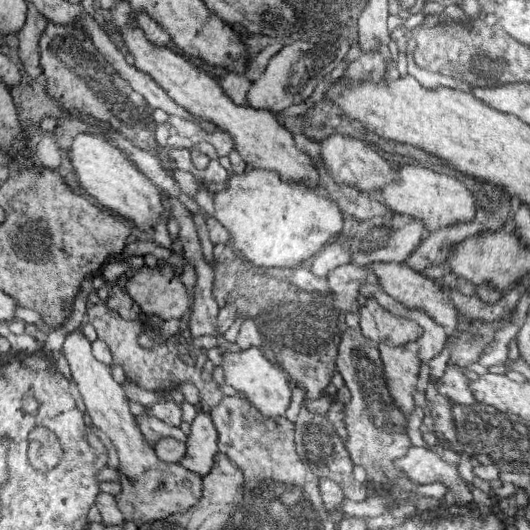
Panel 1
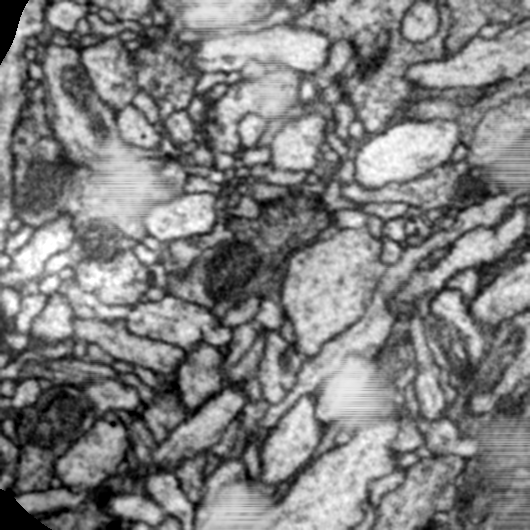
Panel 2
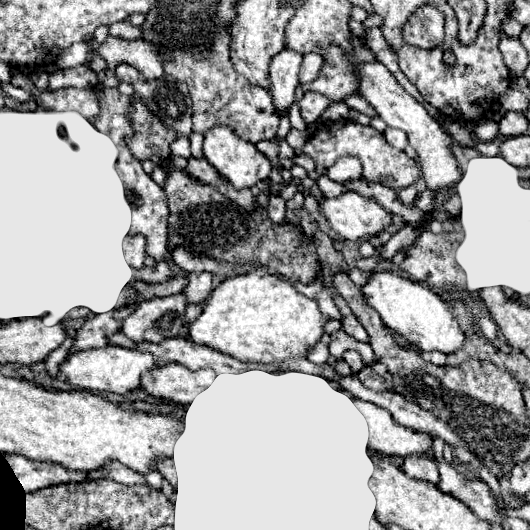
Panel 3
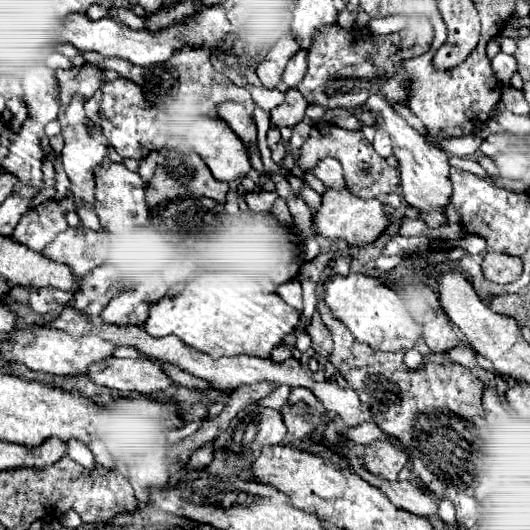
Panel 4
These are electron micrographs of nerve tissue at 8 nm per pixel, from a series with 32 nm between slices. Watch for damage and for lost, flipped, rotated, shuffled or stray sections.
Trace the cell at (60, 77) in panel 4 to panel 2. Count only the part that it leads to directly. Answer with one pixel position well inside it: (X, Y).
(55, 324)

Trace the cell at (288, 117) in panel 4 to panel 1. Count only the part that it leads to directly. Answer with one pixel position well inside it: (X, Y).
(169, 413)

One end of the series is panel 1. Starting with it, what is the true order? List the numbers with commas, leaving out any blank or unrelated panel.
1, 3, 2, 4

